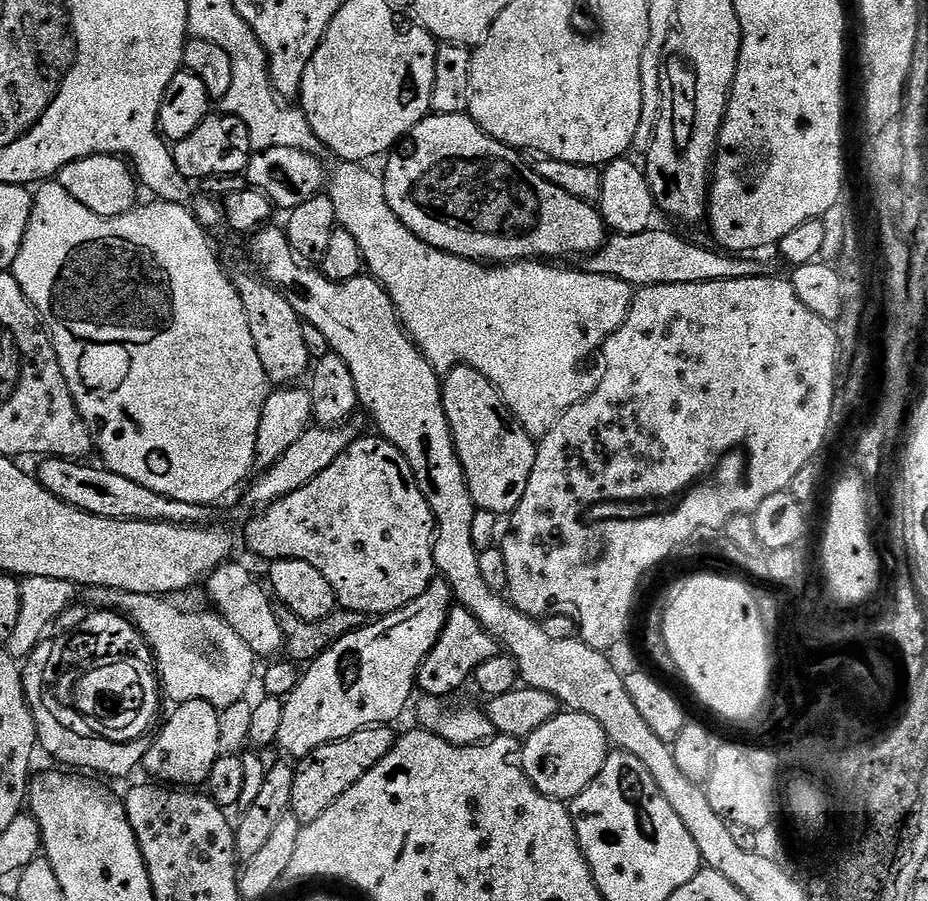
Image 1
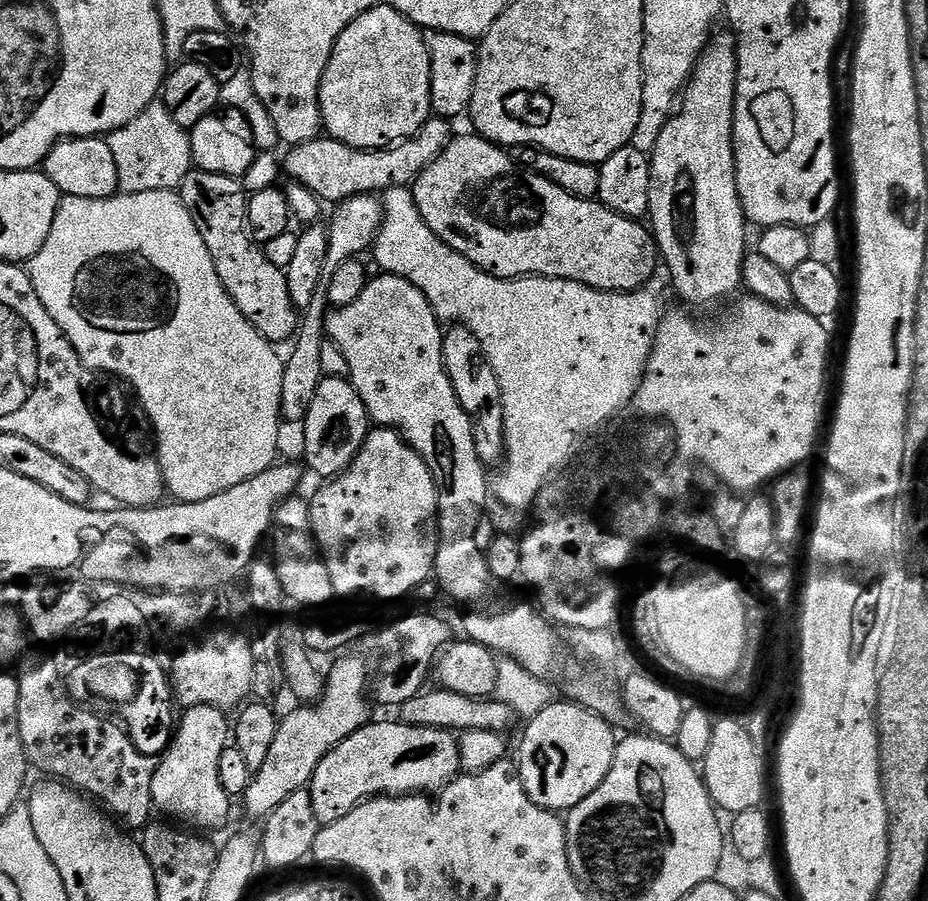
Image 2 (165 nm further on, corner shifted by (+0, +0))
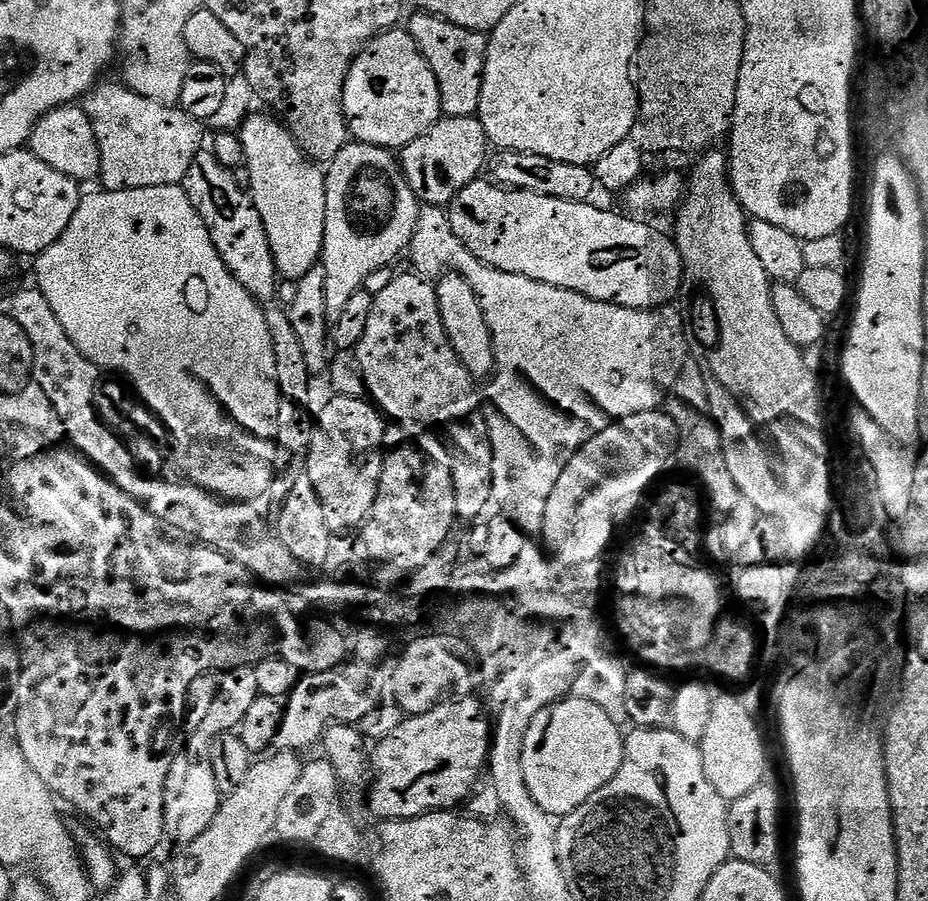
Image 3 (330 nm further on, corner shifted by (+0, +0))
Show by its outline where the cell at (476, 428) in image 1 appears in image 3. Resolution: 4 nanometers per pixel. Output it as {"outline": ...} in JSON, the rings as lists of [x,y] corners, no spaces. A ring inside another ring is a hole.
{"outline":[[[448,270],[435,281],[434,287],[438,298],[438,314],[442,314],[442,326],[446,330],[446,338],[450,338],[450,346],[454,346],[454,354],[460,356],[460,361],[472,376],[491,377],[496,370],[496,351],[482,302],[478,294],[474,294],[474,286],[470,286],[462,274]]]}

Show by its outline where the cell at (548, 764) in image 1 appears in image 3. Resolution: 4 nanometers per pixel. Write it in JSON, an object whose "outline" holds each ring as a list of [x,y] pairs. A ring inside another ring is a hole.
{"outline":[[[569,698],[546,706],[546,710],[542,710],[530,722],[530,730],[526,730],[526,742],[522,746],[522,771],[526,774],[530,794],[534,794],[534,802],[557,818],[569,816],[578,810],[586,798],[602,790],[602,786],[606,786],[606,782],[618,774],[618,766],[622,766],[624,757],[624,738],[621,725],[615,724],[610,714],[606,714],[602,706],[594,706],[594,702]]]}

